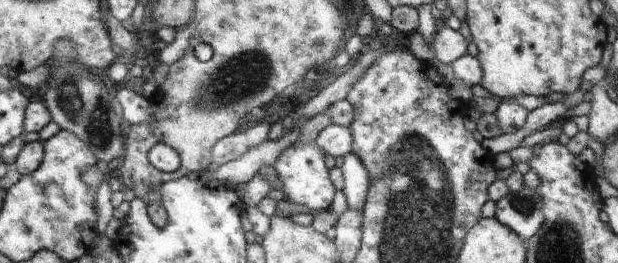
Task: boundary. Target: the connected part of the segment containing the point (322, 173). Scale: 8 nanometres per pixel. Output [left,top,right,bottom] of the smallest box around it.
[274,143,336,214]

